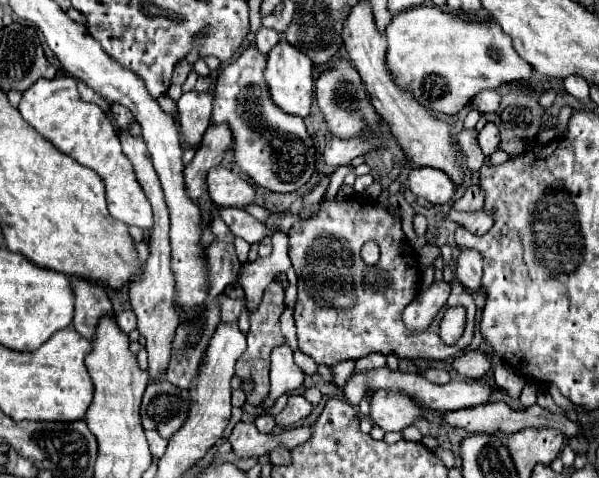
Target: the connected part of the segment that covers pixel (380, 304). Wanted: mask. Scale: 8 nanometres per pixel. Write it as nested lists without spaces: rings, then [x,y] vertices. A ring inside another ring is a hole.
[[[349,195],[343,201],[337,199],[323,199],[321,209],[313,213],[309,219],[297,221],[289,231],[289,257],[297,271],[299,283],[299,297],[295,305],[295,325],[297,325],[297,337],[299,337],[299,349],[309,355],[319,365],[337,365],[341,361],[357,361],[369,353],[381,353],[391,355],[395,353],[397,359],[449,359],[461,353],[473,339],[475,333],[475,301],[469,293],[461,289],[461,293],[451,293],[445,307],[435,315],[429,329],[423,333],[411,333],[403,325],[403,309],[415,299],[419,293],[419,281],[421,281],[421,265],[411,249],[403,249],[407,243],[407,237],[401,227],[401,217],[391,215],[385,207],[367,201],[359,195]],[[367,241],[375,241],[381,249],[381,257],[375,265],[367,265],[361,259],[361,247]],[[451,305],[465,305],[467,309],[467,325],[465,333],[459,343],[445,345],[441,343],[437,329],[443,313]]]

